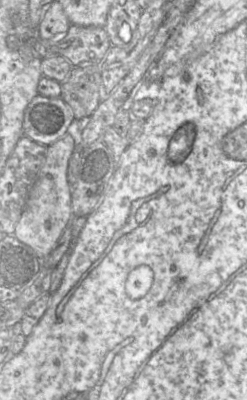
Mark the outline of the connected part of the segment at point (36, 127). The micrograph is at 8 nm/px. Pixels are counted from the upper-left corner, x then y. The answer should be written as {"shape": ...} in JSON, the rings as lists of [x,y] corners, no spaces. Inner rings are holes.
{"shape":[[[38,94],[25,109],[23,132],[33,141],[49,147],[67,133],[74,119],[71,108],[61,97],[48,98]]]}

